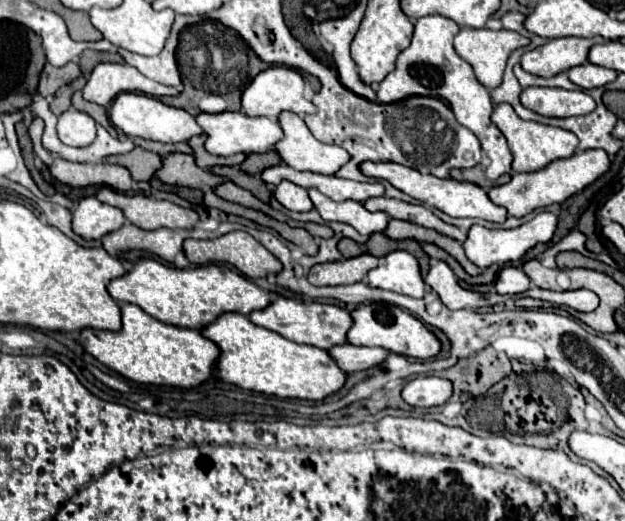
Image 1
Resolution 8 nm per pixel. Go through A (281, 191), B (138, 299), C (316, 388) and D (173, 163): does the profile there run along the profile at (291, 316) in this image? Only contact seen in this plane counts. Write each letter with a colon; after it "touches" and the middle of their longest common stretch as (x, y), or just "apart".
A: apart
B: touches (264, 307)
C: touches (284, 336)
D: apart

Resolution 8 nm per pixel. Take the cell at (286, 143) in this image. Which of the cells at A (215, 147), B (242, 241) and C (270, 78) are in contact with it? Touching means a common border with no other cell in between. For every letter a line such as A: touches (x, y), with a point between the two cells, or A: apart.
A: touches (282, 132)
B: apart
C: touches (291, 111)

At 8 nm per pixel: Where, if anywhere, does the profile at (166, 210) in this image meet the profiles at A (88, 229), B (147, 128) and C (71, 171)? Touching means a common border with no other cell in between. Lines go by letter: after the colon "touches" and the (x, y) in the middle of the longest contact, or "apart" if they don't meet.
A: touches (112, 206)
B: apart
C: touches (116, 190)

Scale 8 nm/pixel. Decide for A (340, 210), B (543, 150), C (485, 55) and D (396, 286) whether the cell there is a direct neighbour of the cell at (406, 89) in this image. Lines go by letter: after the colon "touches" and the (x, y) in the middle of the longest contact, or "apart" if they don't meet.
A: apart
B: touches (504, 137)
C: touches (467, 62)
D: apart

